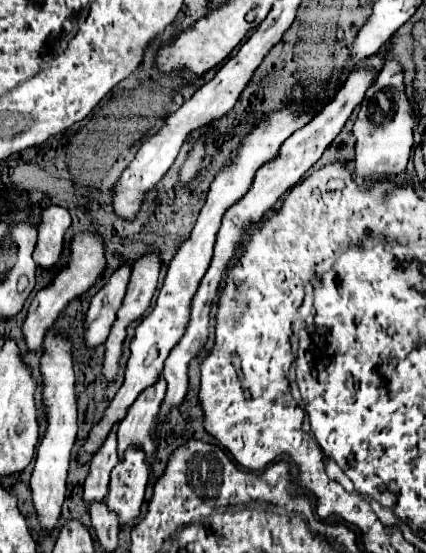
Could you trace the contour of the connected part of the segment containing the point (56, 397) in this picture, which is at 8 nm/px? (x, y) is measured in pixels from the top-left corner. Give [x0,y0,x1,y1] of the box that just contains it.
[30,332,76,530]

